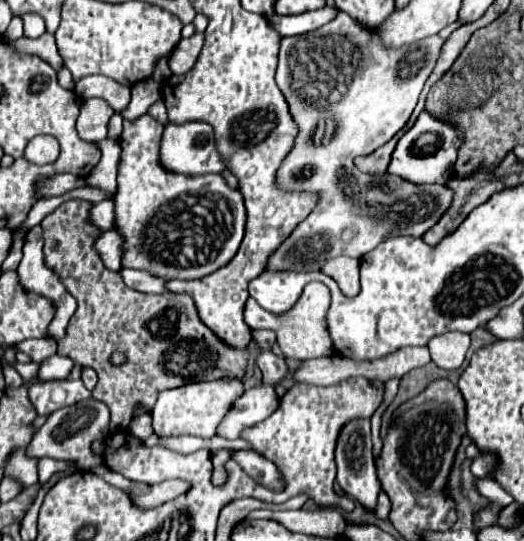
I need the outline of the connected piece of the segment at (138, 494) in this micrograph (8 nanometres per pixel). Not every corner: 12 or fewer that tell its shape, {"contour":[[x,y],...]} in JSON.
{"contour":[[105,465],[91,469],[123,489],[139,509],[153,509],[187,491],[179,479],[145,485]]}

